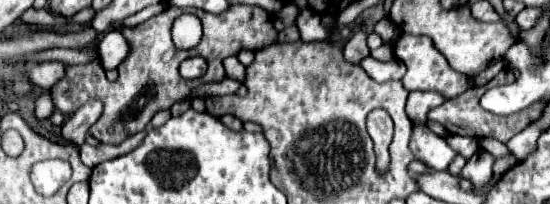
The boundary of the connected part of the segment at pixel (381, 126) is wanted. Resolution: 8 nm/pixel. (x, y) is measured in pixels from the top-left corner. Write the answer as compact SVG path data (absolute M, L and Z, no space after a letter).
M378 108L368 114L368 134L374 140L374 152L378 154L378 170L384 172L390 162L388 146L392 142L392 118L386 110Z

